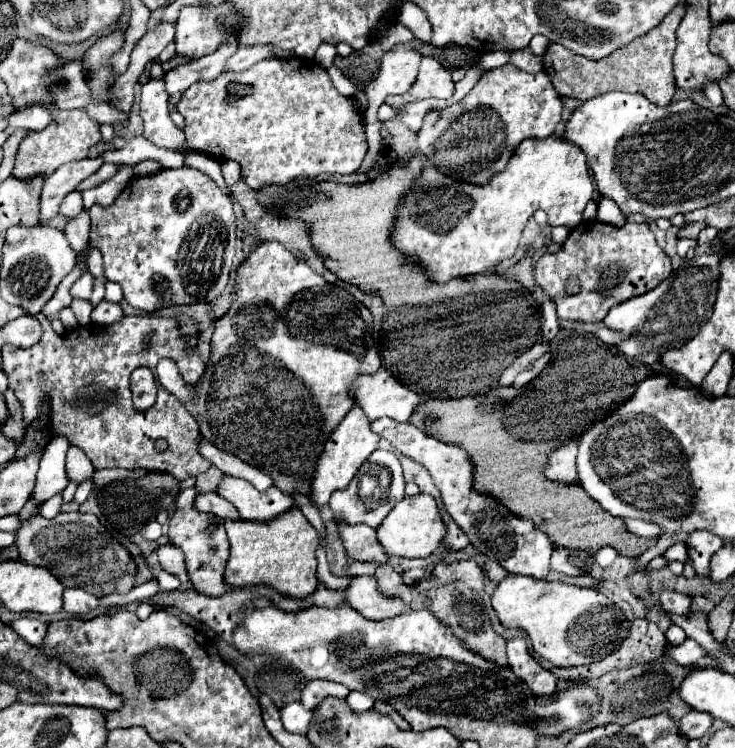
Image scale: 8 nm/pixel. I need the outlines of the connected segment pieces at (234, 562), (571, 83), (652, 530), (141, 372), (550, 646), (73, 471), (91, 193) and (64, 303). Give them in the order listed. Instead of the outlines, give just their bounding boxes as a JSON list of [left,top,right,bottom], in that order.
[[225,507,319,599],[543,3,685,105],[625,519,661,539],[131,367,157,411],[491,575,629,667],[67,445,95,485],[83,165,133,211],[43,263,87,317]]

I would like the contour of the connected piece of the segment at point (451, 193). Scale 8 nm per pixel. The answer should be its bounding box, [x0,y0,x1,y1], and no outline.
[391,135,593,285]

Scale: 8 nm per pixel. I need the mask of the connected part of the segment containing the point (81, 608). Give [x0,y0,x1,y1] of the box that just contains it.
[63,587,99,615]

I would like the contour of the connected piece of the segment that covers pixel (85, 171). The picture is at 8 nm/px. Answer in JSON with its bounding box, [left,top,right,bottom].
[41,157,103,221]

